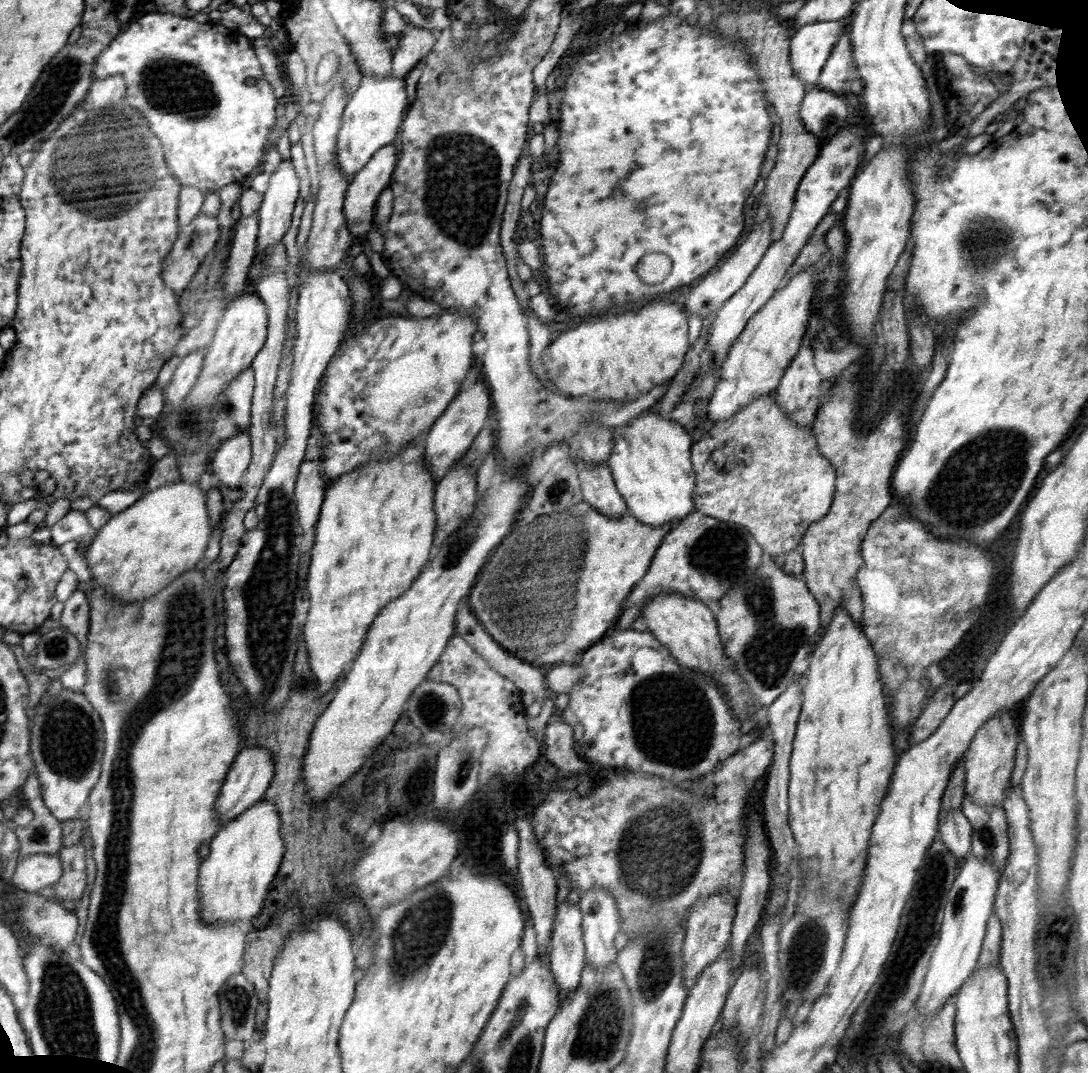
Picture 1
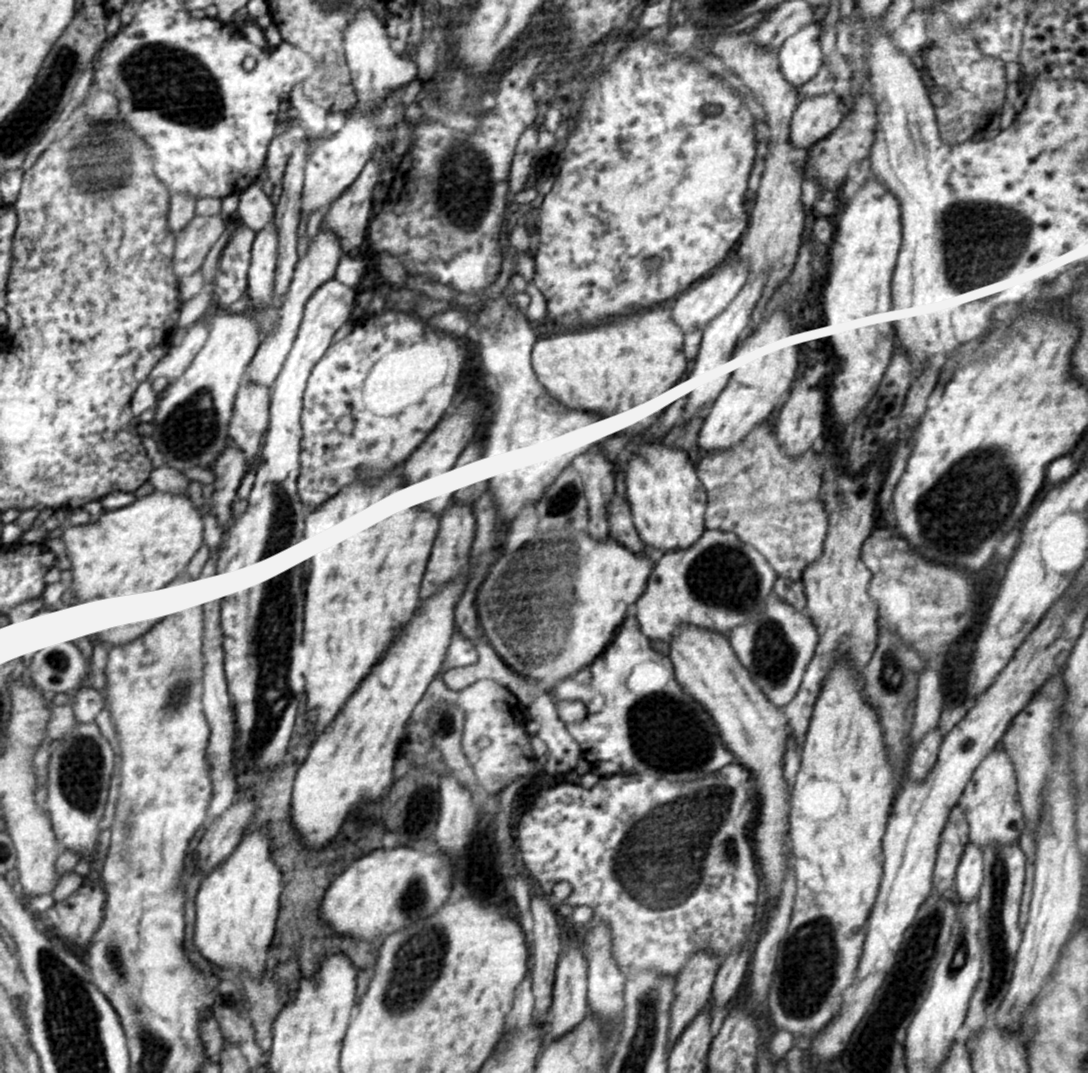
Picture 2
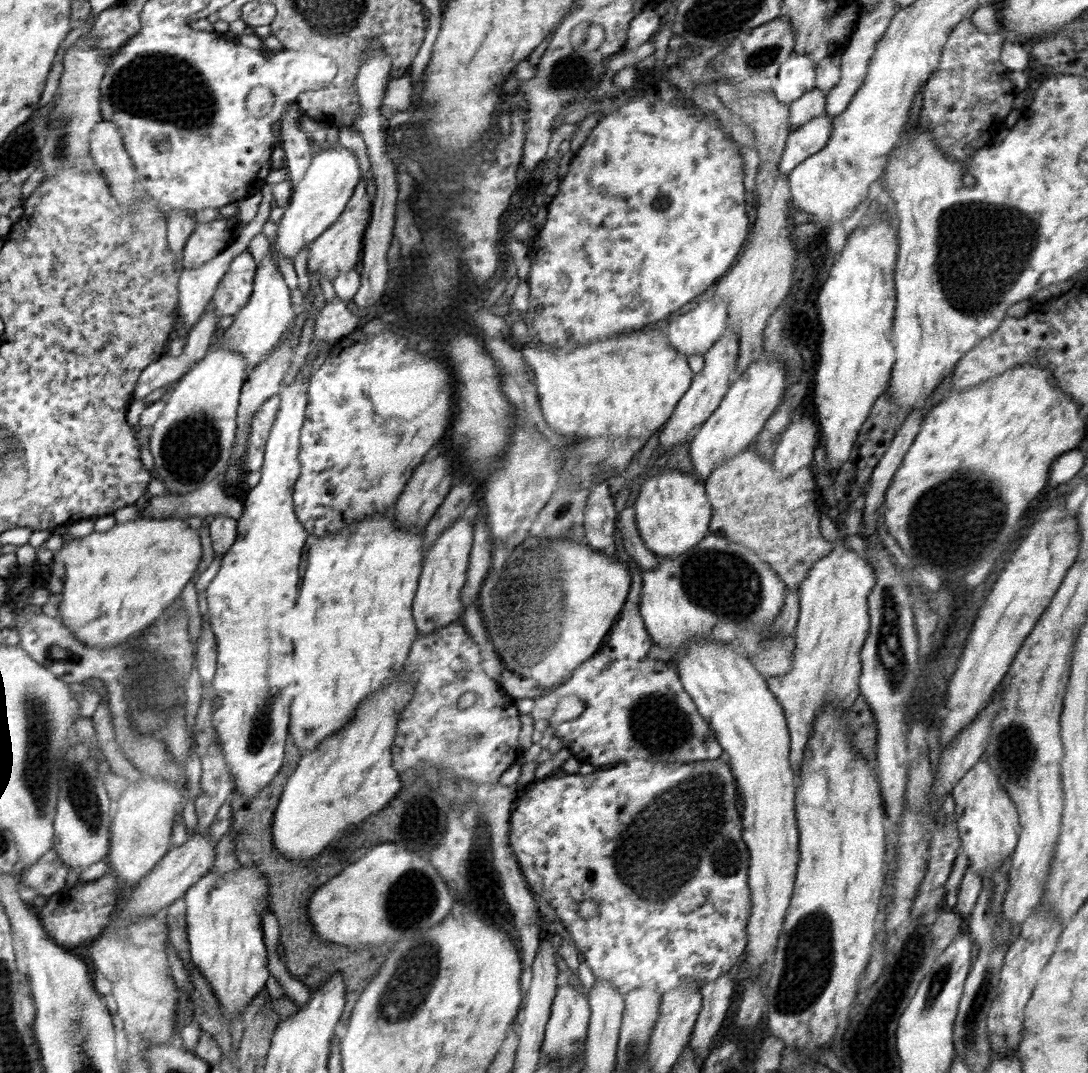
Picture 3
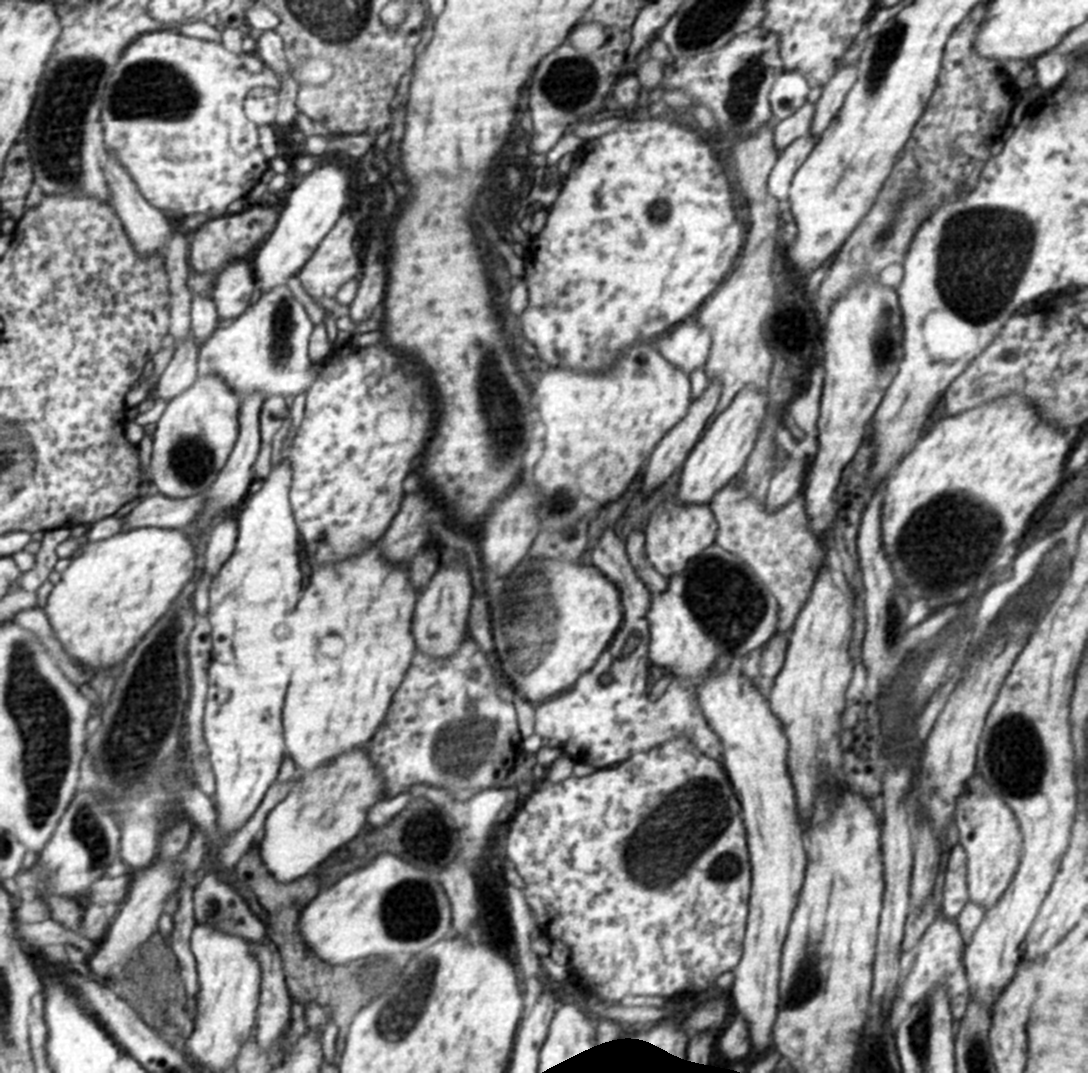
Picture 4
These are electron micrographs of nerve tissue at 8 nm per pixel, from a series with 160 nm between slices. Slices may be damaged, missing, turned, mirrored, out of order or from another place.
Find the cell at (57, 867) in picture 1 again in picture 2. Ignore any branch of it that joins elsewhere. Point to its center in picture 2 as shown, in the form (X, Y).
(11, 779)

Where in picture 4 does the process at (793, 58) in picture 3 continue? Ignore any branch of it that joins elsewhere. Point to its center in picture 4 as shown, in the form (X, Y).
(790, 92)

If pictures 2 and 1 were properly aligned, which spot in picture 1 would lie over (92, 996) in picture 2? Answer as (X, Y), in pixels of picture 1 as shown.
(87, 984)

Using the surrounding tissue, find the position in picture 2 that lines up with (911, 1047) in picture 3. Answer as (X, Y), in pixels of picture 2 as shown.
(916, 1059)

